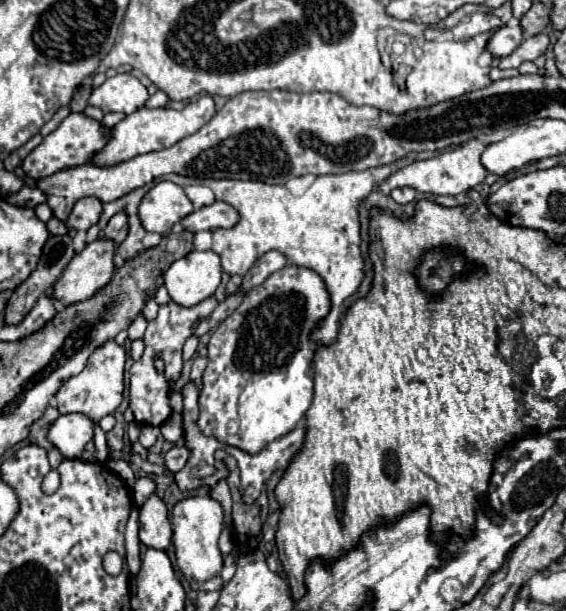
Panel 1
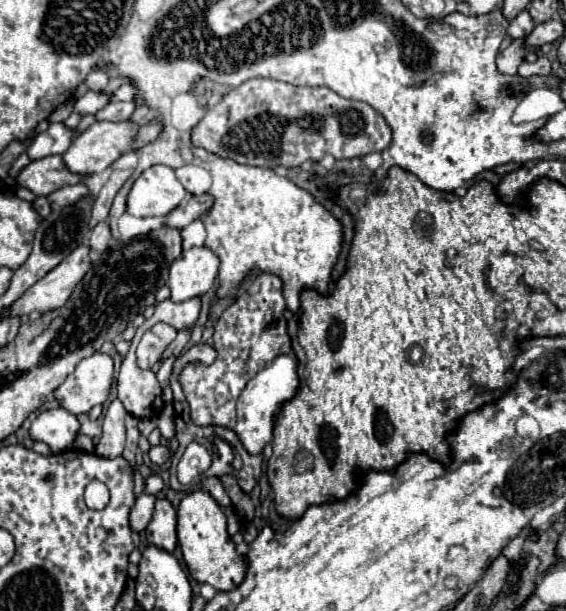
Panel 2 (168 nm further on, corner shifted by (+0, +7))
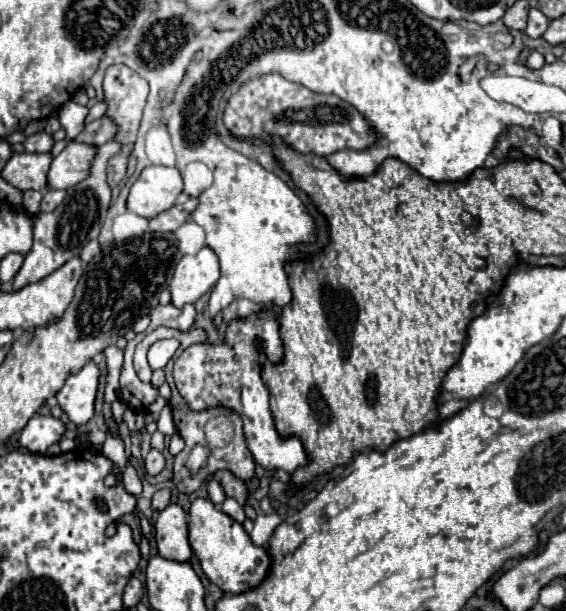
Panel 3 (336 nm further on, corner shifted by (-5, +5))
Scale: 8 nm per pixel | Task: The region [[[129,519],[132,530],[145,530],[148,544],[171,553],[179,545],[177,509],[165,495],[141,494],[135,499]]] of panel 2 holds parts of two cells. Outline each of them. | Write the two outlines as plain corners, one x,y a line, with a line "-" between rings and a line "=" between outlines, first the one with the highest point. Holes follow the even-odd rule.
141,494
135,499
131,514
129,515
130,527
137,533
145,530
154,515
157,495
=
157,497
154,509
154,515
145,528
145,534
148,544
174,552
179,545
177,537
177,509
165,497

